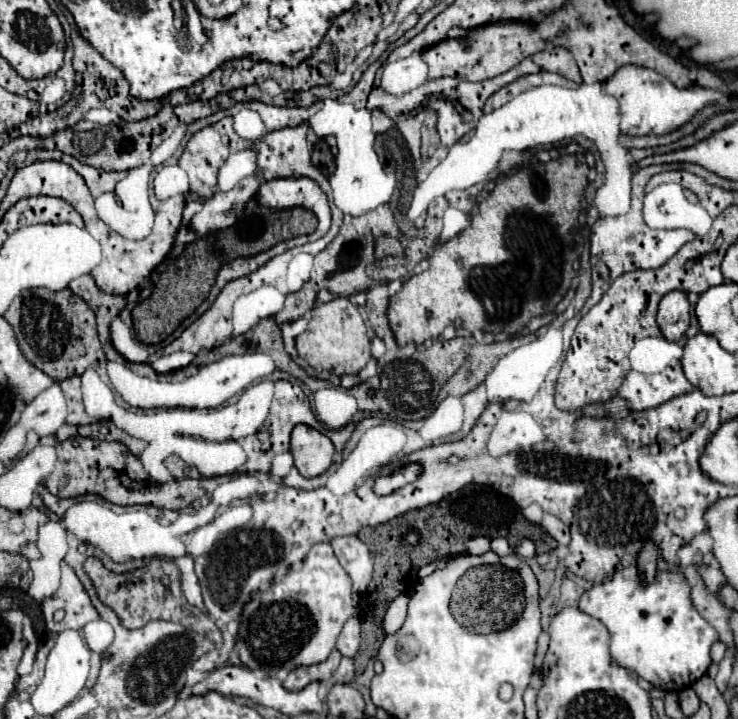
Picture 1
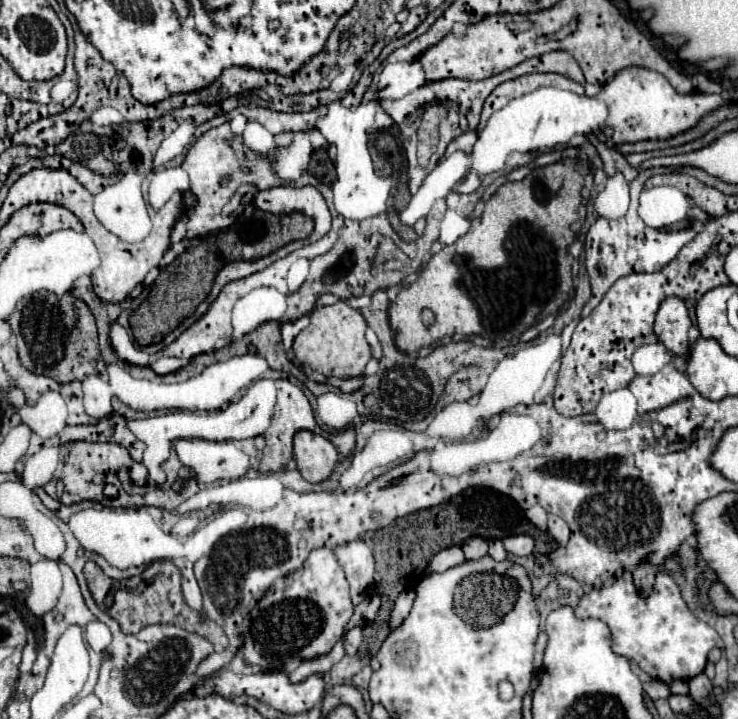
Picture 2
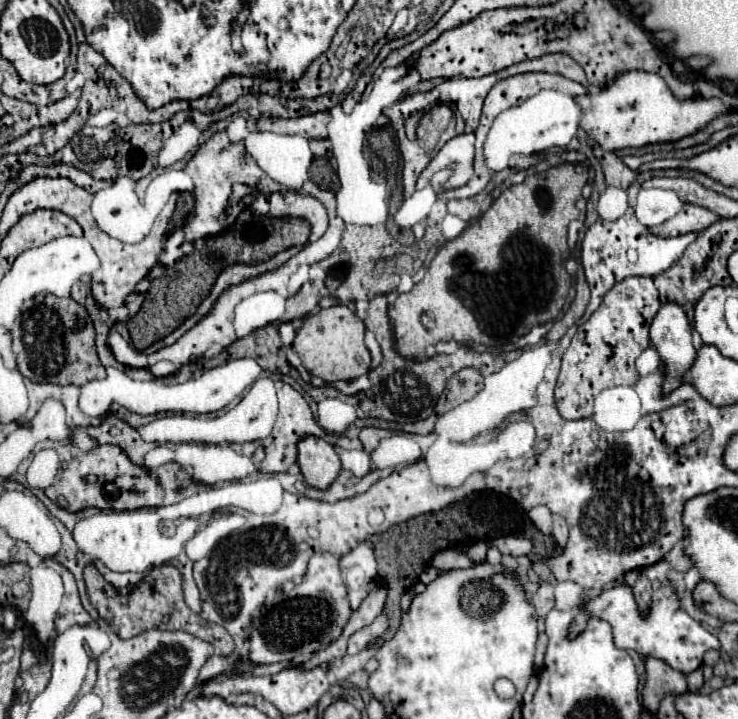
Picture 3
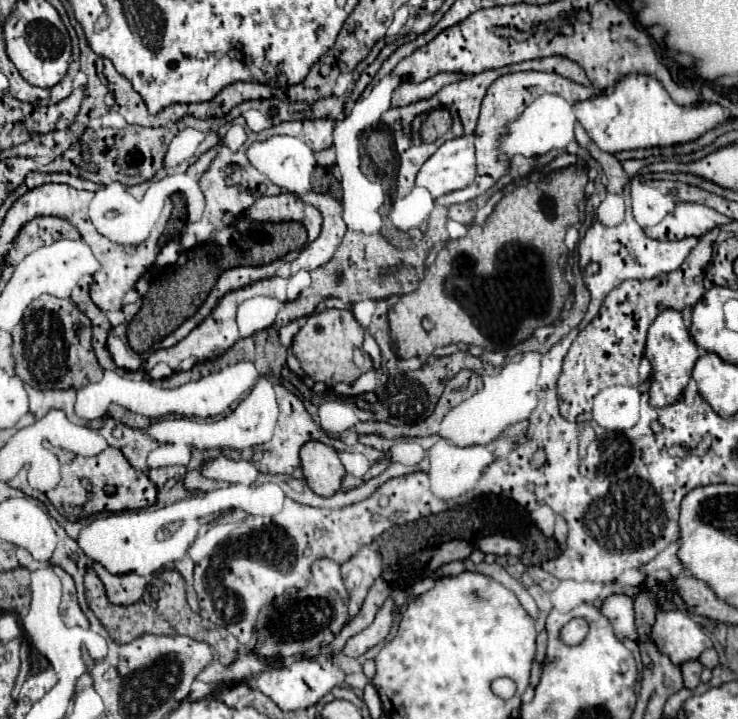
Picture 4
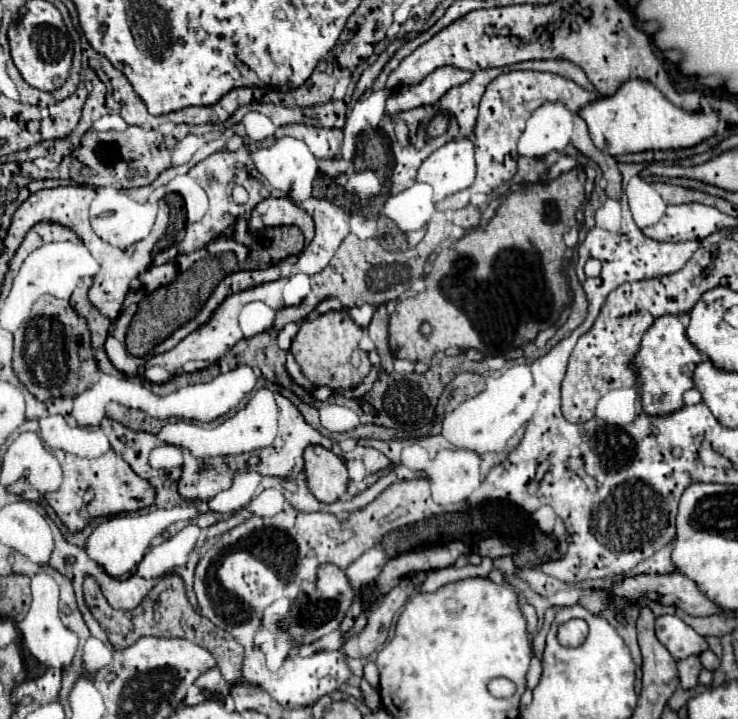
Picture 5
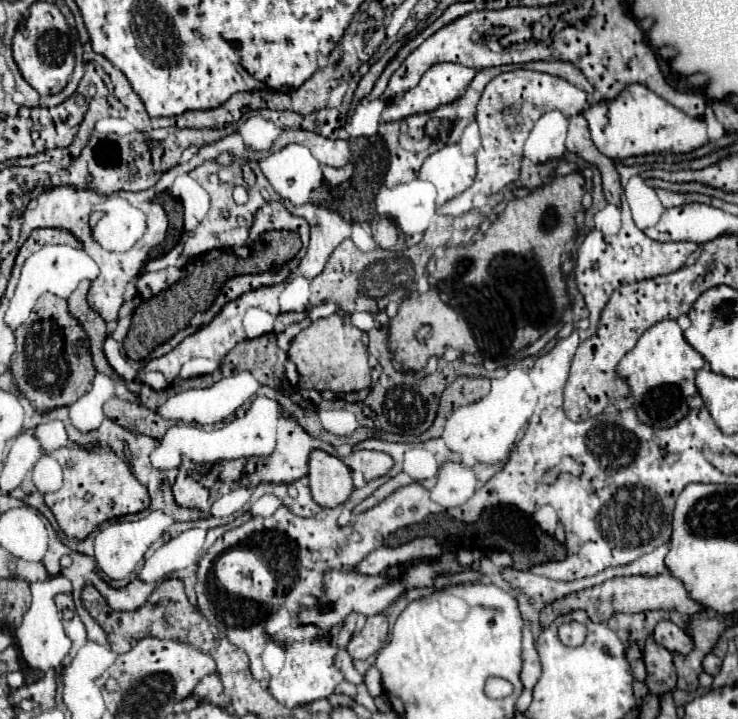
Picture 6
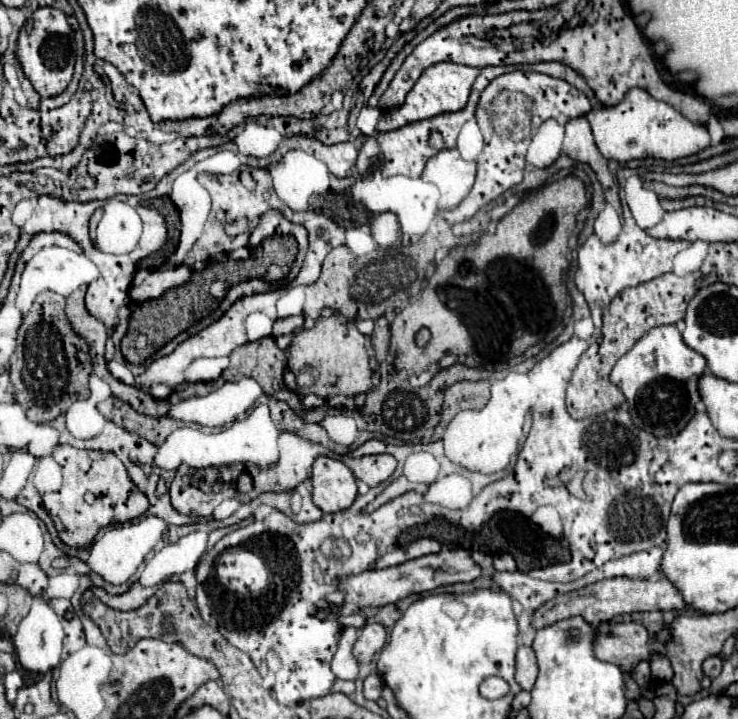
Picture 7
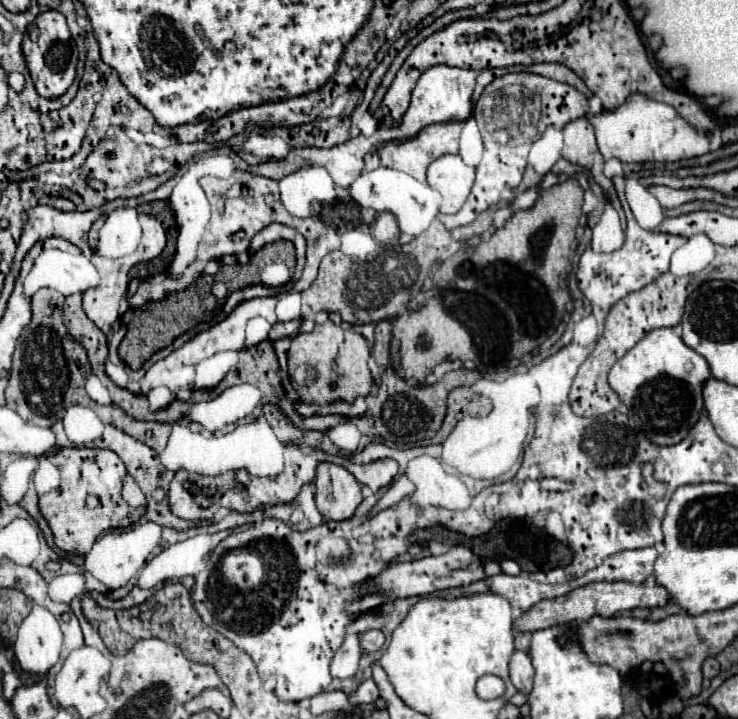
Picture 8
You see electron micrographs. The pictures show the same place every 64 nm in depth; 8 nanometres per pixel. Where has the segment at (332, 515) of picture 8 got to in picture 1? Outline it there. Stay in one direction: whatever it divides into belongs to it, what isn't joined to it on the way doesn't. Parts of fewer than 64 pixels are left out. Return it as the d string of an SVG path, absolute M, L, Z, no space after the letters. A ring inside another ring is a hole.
M304 424L292 430L290 452L294 456L298 472L304 478L316 478L324 474L332 466L336 454L328 436Z

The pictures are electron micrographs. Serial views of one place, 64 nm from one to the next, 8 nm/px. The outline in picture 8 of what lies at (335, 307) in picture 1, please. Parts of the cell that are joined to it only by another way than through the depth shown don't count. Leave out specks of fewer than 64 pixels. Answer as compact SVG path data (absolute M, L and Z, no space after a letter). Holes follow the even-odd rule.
M332 320L316 324L312 332L292 338L288 348L288 374L300 400L306 404L332 404L336 400L354 402L358 396L372 392L372 376L368 370L368 342L352 326L338 326ZM312 366L312 368L304 368Z

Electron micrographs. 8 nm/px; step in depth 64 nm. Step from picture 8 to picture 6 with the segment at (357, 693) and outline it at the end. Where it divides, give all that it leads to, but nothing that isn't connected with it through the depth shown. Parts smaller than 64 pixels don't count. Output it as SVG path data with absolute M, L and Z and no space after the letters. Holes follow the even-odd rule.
M374 666L366 672L366 676L364 676L364 684L366 684L368 694L370 694L372 698L376 698L376 696L382 696L382 694L384 694L384 690L382 690L382 678L380 678L380 672L378 672Z

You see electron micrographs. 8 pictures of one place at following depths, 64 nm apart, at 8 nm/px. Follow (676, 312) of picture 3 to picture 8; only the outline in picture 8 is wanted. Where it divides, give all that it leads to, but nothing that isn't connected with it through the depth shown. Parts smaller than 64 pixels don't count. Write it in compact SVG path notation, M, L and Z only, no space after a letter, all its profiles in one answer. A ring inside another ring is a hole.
M656 328L620 358L608 382L628 408L628 426L644 434L652 444L678 444L688 436L704 408L702 386L710 378L708 362L688 348L674 328Z

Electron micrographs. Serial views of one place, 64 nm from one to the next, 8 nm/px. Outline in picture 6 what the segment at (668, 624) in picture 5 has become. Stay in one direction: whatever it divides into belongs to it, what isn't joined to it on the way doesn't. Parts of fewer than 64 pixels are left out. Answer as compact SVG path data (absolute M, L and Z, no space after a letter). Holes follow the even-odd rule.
M662 620L656 626L656 642L670 652L688 654L692 650L692 638L684 632L684 628L672 624L670 620Z

